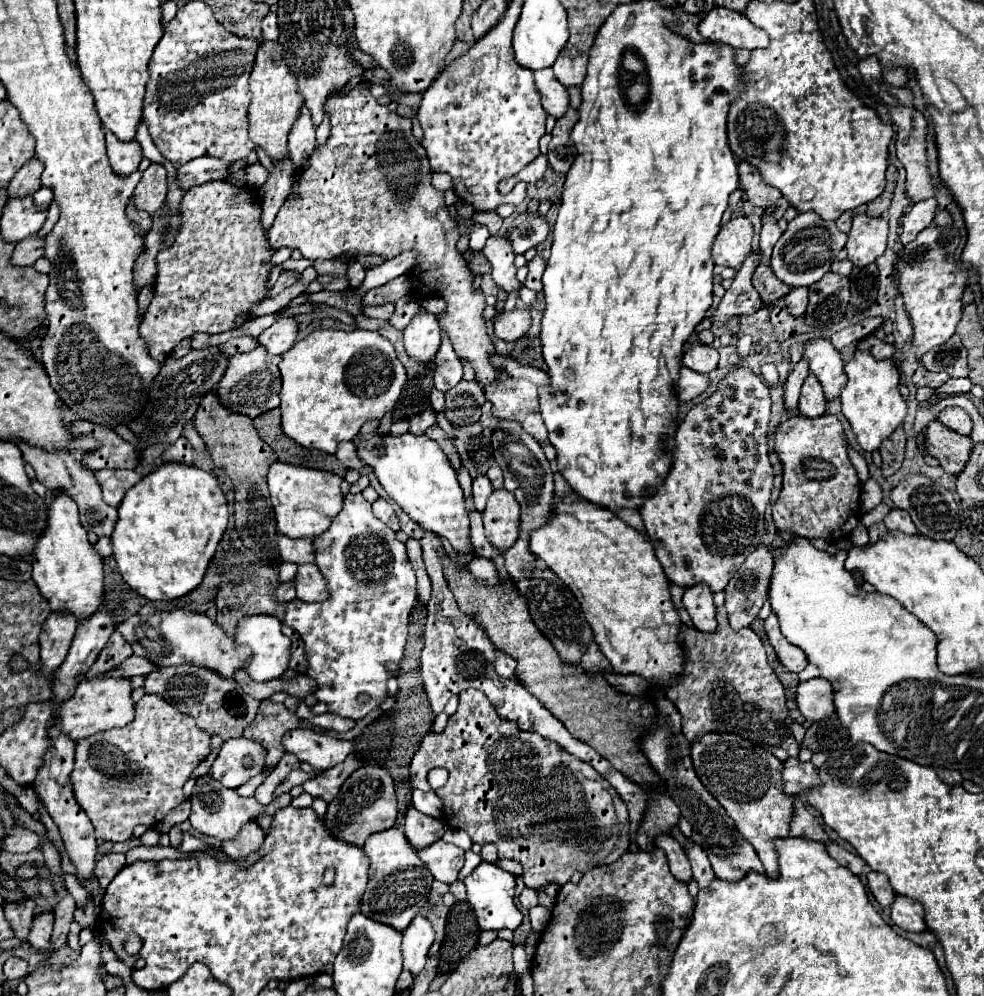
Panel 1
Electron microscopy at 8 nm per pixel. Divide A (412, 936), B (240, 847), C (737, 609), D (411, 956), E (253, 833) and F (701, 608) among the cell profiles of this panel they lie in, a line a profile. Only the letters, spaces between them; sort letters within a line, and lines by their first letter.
A D
B E
C
F

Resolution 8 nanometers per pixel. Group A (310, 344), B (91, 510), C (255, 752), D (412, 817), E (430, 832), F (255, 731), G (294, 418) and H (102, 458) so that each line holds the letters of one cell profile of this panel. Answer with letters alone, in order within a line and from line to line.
A G
B
C
D E
F
H

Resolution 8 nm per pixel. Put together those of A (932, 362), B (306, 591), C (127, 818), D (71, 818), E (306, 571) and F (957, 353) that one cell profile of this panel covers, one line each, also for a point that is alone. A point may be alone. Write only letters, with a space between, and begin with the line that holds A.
A F
B E
C
D

